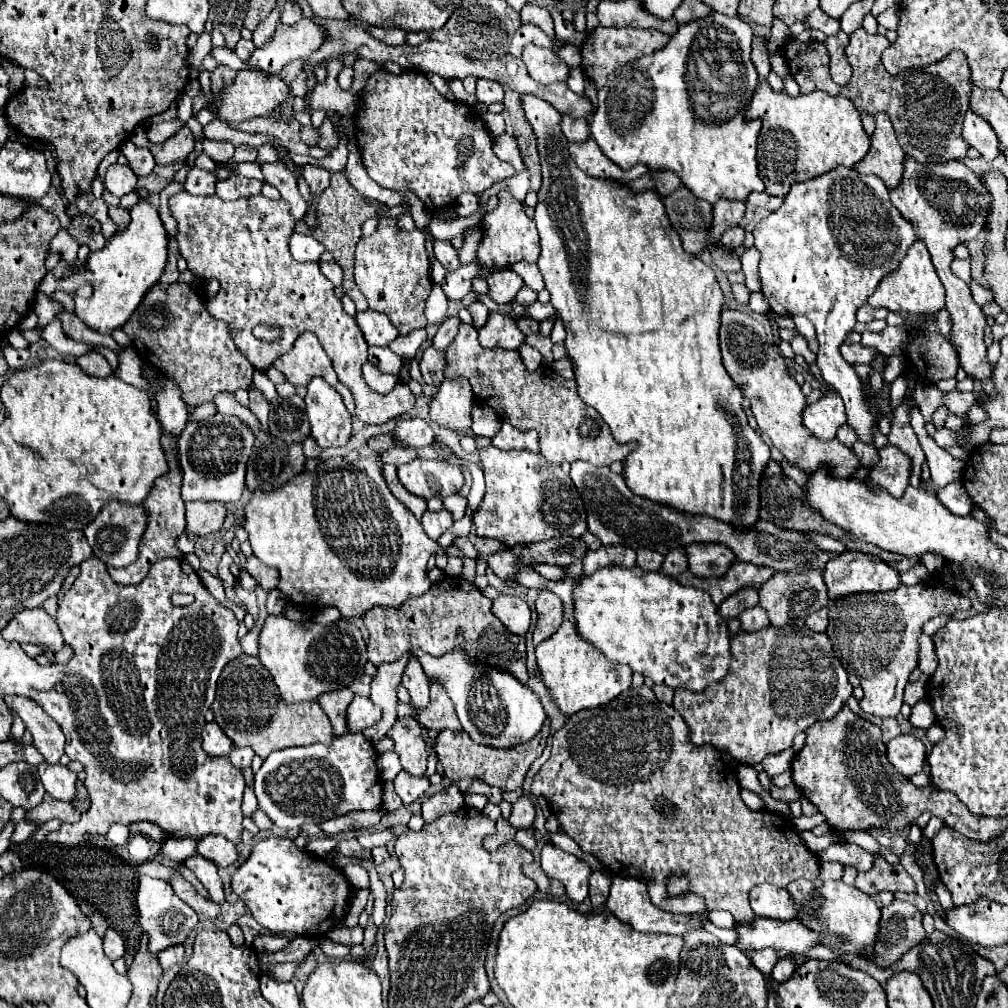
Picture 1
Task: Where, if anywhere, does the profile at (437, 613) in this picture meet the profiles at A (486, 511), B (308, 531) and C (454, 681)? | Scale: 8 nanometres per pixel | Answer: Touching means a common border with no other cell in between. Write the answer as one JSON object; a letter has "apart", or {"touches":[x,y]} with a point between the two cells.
{"A":"apart","B":{"touches":[400,604]},"C":{"touches":[473,658]}}

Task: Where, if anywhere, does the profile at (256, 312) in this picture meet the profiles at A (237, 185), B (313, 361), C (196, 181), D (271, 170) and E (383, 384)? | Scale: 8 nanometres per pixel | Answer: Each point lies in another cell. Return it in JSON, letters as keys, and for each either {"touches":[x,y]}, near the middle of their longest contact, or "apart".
{"A":{"touches":[236,198]},"B":{"touches":[319,344]},"C":{"touches":[196,194]},"D":{"touches":[289,209]},"E":{"touches":[372,388]}}

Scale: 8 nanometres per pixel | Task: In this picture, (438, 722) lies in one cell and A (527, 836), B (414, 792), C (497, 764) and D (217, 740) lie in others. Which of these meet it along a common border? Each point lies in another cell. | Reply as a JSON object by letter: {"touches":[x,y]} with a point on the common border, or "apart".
{"A":"apart","B":"apart","C":{"touches":[450,729]},"D":"apart"}

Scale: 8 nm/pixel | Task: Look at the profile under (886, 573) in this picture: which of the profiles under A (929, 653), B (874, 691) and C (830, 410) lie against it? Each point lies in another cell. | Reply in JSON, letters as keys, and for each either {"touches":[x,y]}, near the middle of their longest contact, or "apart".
{"A":"apart","B":{"touches":[866,591]},"C":"apart"}

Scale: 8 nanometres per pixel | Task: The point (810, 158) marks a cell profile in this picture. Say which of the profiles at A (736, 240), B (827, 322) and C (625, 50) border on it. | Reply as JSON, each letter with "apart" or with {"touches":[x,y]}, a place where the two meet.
{"A":"apart","B":{"touches":[817,176]},"C":"apart"}

